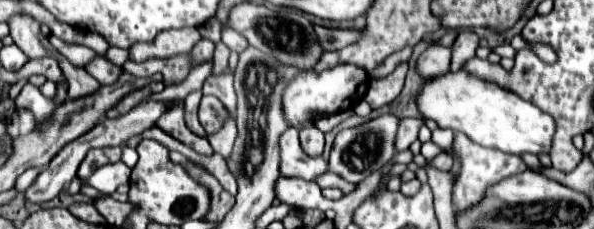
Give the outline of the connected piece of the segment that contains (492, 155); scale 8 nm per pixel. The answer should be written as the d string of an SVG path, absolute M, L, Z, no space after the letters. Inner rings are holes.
M455 133L453 139L453 151L459 157L459 173L453 181L453 209L455 213L459 211L467 211L471 205L477 205L489 187L497 185L499 181L519 175L521 167L527 167L525 161L519 155L507 155L501 151L493 151L493 149L485 149L477 143L473 143L469 137L465 137L463 133Z

